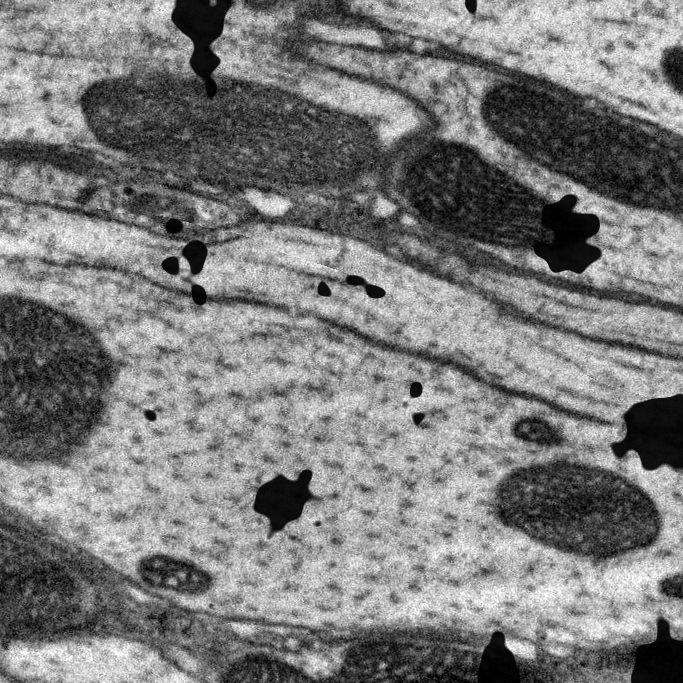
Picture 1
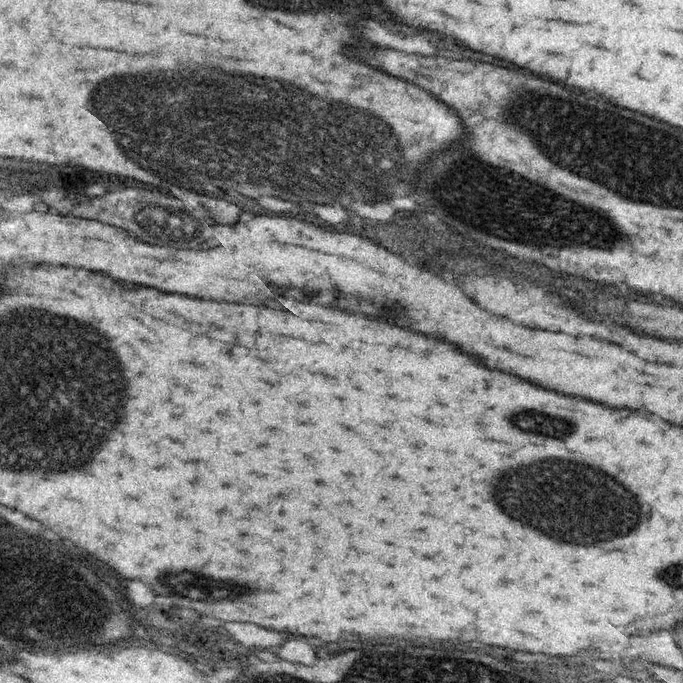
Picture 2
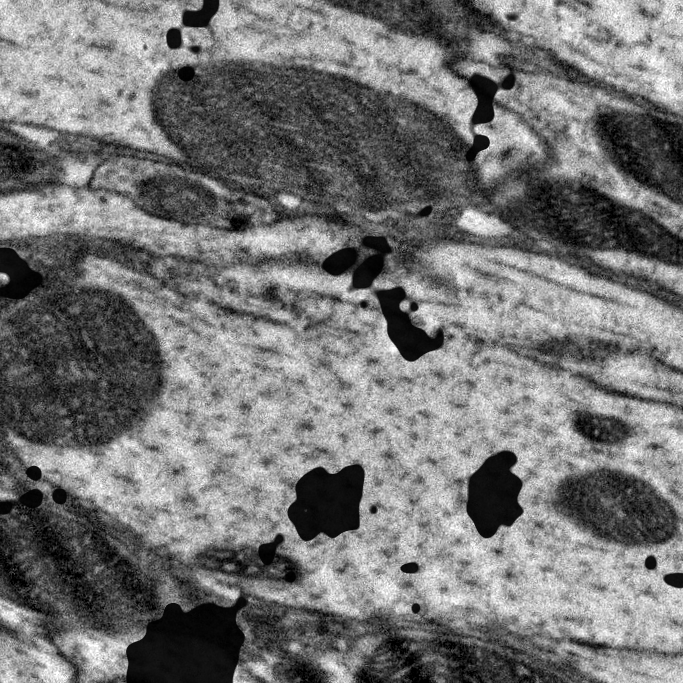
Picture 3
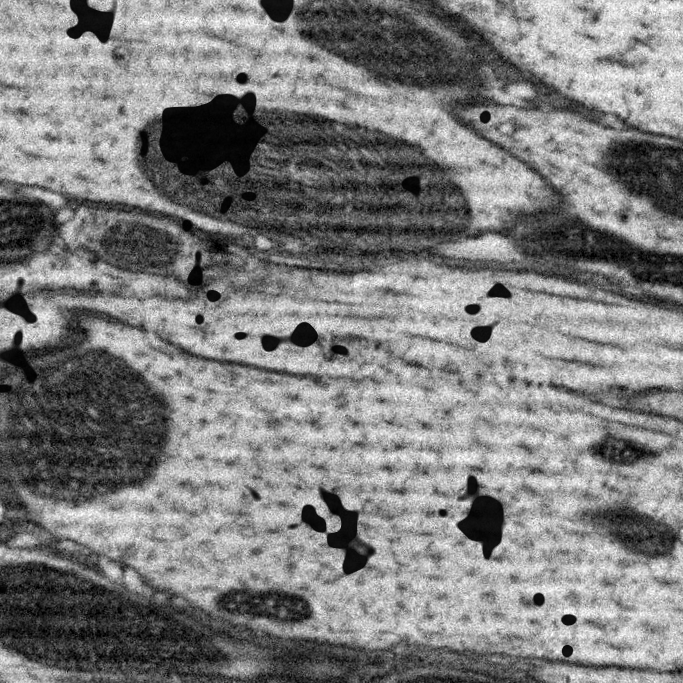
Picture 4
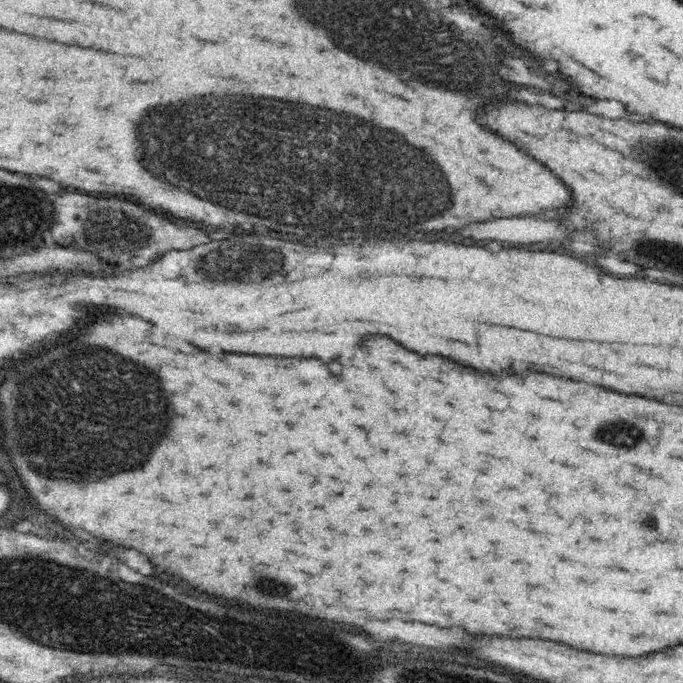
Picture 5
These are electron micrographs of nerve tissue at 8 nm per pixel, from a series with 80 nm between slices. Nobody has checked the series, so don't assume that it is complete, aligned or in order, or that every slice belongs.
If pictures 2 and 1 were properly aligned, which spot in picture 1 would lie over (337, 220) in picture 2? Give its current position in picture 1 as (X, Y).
(336, 225)

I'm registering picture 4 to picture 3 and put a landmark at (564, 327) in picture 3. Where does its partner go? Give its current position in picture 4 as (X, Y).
(546, 348)

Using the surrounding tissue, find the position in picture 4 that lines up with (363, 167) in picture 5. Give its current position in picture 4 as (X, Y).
(383, 186)

